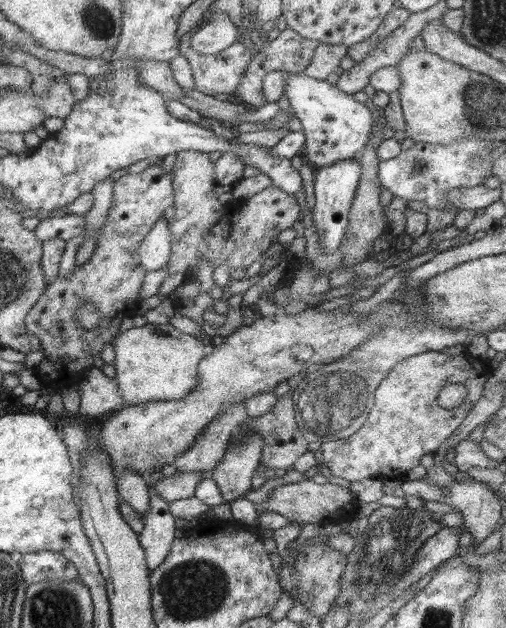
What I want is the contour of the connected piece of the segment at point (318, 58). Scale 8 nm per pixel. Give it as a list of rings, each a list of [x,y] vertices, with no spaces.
[[[321,43],[315,51],[311,64],[303,72],[307,77],[326,80],[327,76],[337,71],[341,58],[348,54],[348,46],[343,44],[323,44]]]

